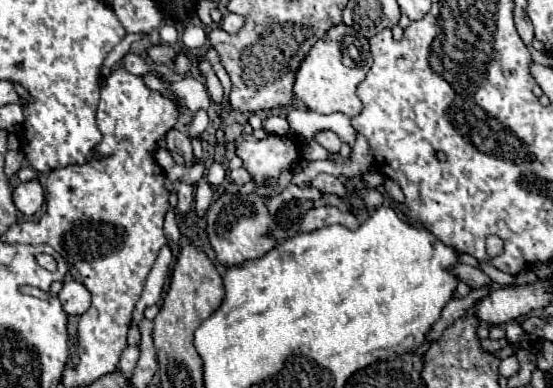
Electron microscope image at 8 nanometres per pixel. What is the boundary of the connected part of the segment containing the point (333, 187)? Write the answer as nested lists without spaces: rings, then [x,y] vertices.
[[[318,174],[312,182],[314,188],[318,188],[320,192],[326,192],[326,194],[336,194],[340,198],[346,198],[348,196],[348,190],[346,186],[336,178],[336,176],[330,176],[330,174]]]

